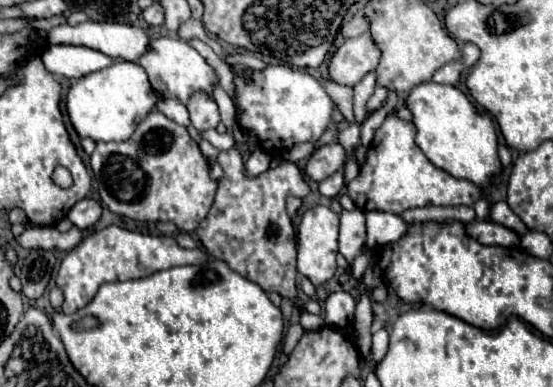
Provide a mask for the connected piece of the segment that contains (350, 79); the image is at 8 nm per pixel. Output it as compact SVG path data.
M363 33L347 39L329 61L329 75L339 85L355 85L379 63L379 49L373 45L371 35Z

